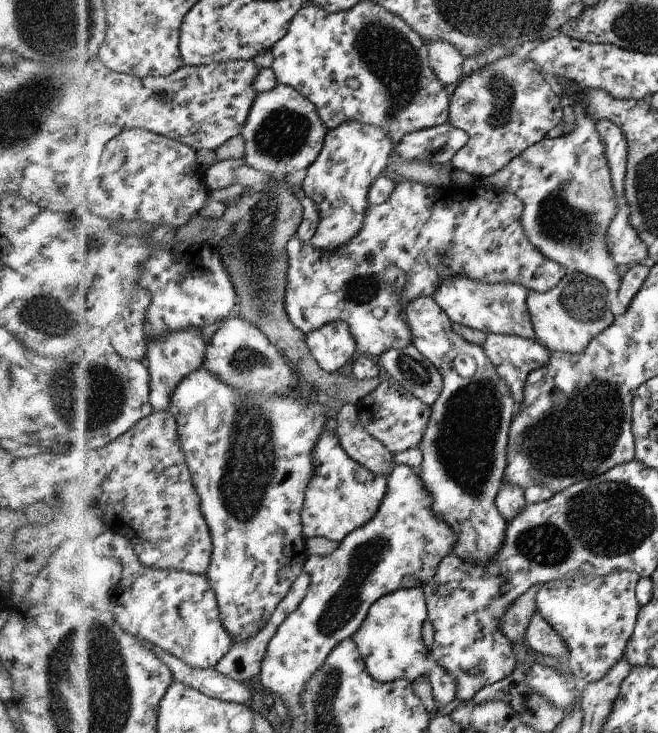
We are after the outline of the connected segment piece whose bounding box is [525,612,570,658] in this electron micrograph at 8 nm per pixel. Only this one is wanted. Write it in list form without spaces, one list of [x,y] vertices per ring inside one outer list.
[[[535,612],[529,620],[526,628],[525,638],[532,650],[540,652],[542,656],[550,658],[568,658],[568,646],[564,640],[556,634],[553,626],[546,622],[545,618],[538,612]]]

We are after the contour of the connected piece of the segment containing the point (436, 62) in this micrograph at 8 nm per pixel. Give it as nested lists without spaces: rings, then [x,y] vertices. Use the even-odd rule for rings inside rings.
[[[434,40],[428,46],[430,66],[441,79],[442,86],[456,84],[456,80],[463,77],[462,62],[464,62],[464,58],[462,58],[462,52],[444,40]]]

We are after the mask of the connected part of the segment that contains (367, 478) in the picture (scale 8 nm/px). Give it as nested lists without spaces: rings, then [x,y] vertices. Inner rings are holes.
[[[332,426],[318,442],[314,450],[316,474],[308,486],[303,511],[303,523],[307,538],[326,537],[342,542],[350,532],[370,522],[388,493],[388,478],[372,474],[368,468],[351,459],[338,440]]]

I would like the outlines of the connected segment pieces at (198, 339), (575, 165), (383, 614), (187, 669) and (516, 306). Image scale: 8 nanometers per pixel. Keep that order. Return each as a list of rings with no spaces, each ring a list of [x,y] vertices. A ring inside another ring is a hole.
[[[202,326],[200,328],[188,328],[178,330],[162,340],[149,340],[149,356],[146,362],[152,375],[152,402],[155,412],[170,410],[172,408],[172,394],[182,384],[187,376],[200,370],[206,364],[208,343],[202,338]]]
[[[554,78],[552,81],[556,87],[561,87],[563,96],[574,107],[574,130],[558,138],[544,138],[530,146],[513,158],[504,169],[486,177],[485,182],[514,193],[522,200],[525,206],[524,216],[521,217],[524,234],[528,235],[530,242],[546,258],[565,266],[569,272],[584,273],[602,280],[610,287],[610,292],[618,292],[622,277],[617,270],[618,264],[610,254],[610,246],[606,244],[606,232],[610,230],[610,224],[618,214],[618,202],[610,178],[610,162],[606,160],[606,142],[602,142],[602,136],[598,134],[594,118],[586,114],[586,100],[580,96],[580,90],[586,92],[586,88],[580,88],[576,82],[564,78]]]
[[[399,587],[382,596],[377,602],[373,603],[369,609],[368,616],[362,622],[361,628],[353,634],[352,639],[357,643],[358,650],[361,651],[361,657],[365,659],[366,670],[379,682],[388,682],[393,680],[408,680],[413,683],[416,678],[426,676],[430,686],[432,686],[435,703],[438,707],[446,706],[458,698],[458,682],[432,658],[430,648],[425,646],[425,640],[422,638],[422,625],[429,617],[428,607],[426,606],[426,594],[422,587]]]
[[[148,644],[173,670],[175,679],[201,690],[204,694],[225,701],[248,704],[254,700],[247,682],[240,682],[221,673],[217,668],[202,669],[190,666],[175,654],[170,654],[154,644]]]
[[[452,276],[440,282],[433,298],[438,306],[452,319],[454,325],[462,324],[486,334],[516,335],[537,340],[533,319],[530,318],[528,298],[529,290],[522,284],[502,282],[502,284],[484,284],[466,276]]]

